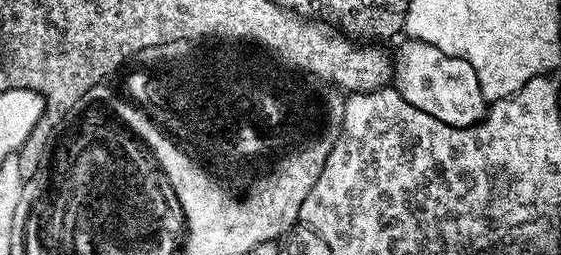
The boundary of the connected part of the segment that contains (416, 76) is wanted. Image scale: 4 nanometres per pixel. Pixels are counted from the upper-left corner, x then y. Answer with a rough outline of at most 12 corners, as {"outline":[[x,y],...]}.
{"outline":[[407,40],[393,86],[441,124],[477,125],[489,103],[464,58]]}

